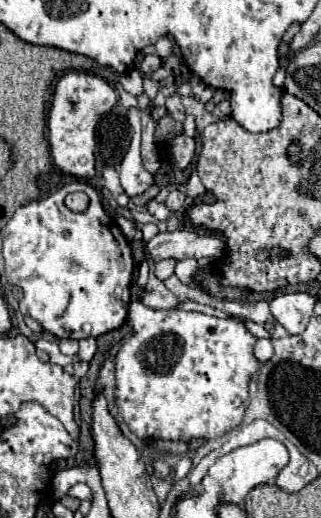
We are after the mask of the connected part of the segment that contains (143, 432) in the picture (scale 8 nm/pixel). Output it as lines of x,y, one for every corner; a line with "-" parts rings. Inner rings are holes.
132,301
130,309
128,309
128,321
132,323
134,333
130,335
130,339
126,339
126,343
120,347
120,351
116,353
116,391
114,391
114,403
120,411
120,415
124,417
126,425
130,427
130,431
138,437
144,439
162,439
162,441
184,441
188,443
190,439
218,439
224,433
228,433
230,429
238,427
242,423
244,417
244,401
248,399
248,383
250,383
250,375
254,371
258,371
260,361
254,357
254,343
256,337
252,333
246,331
244,323
240,319
218,319
218,317
208,317
204,313
198,311
182,311
182,309
168,309
168,311
160,311
160,309
148,309
142,301

